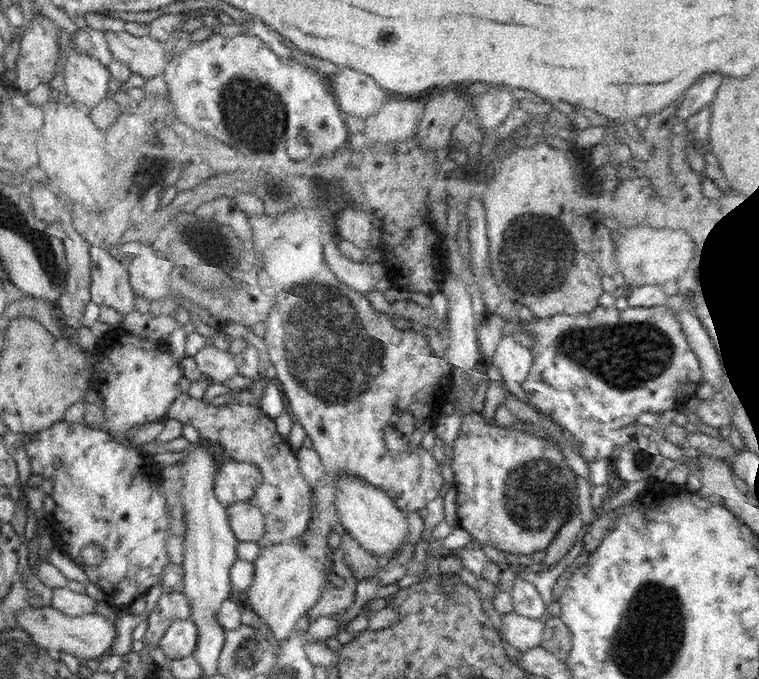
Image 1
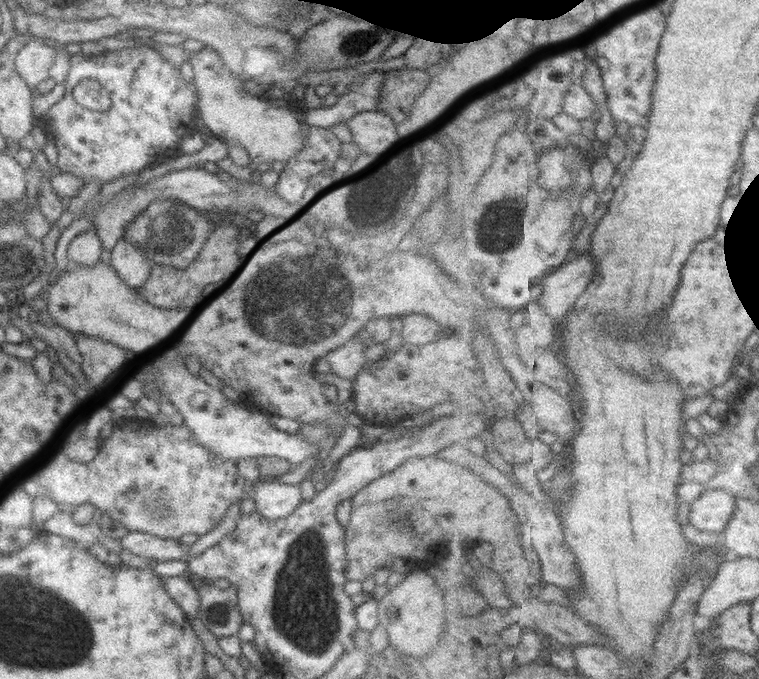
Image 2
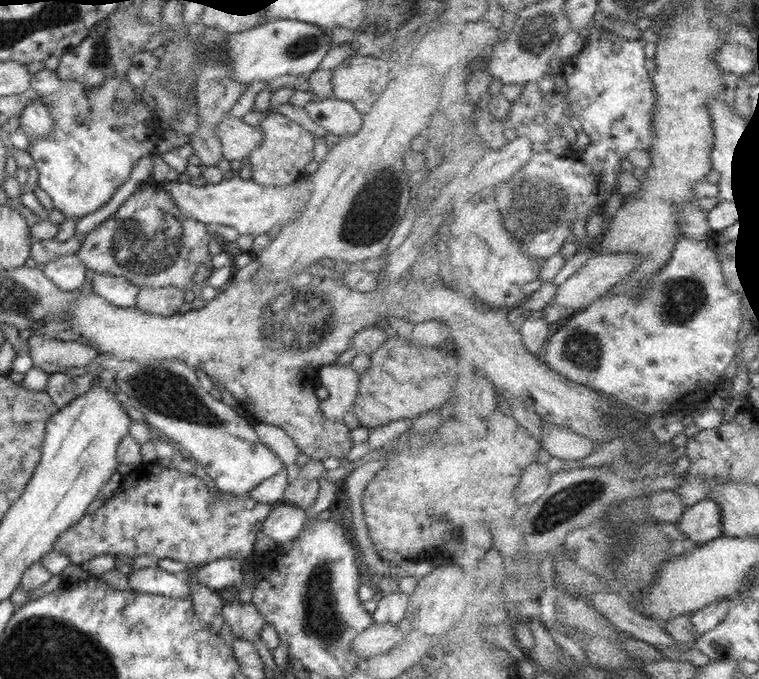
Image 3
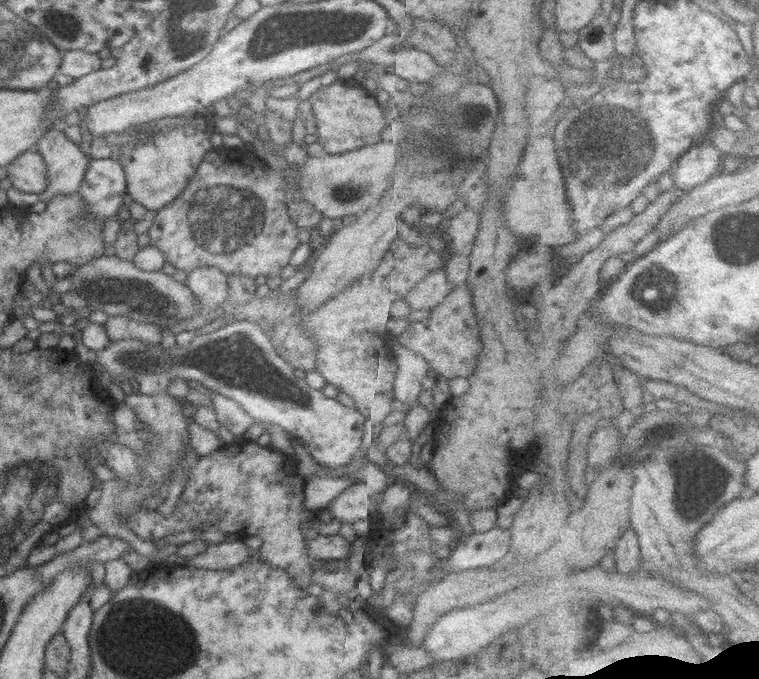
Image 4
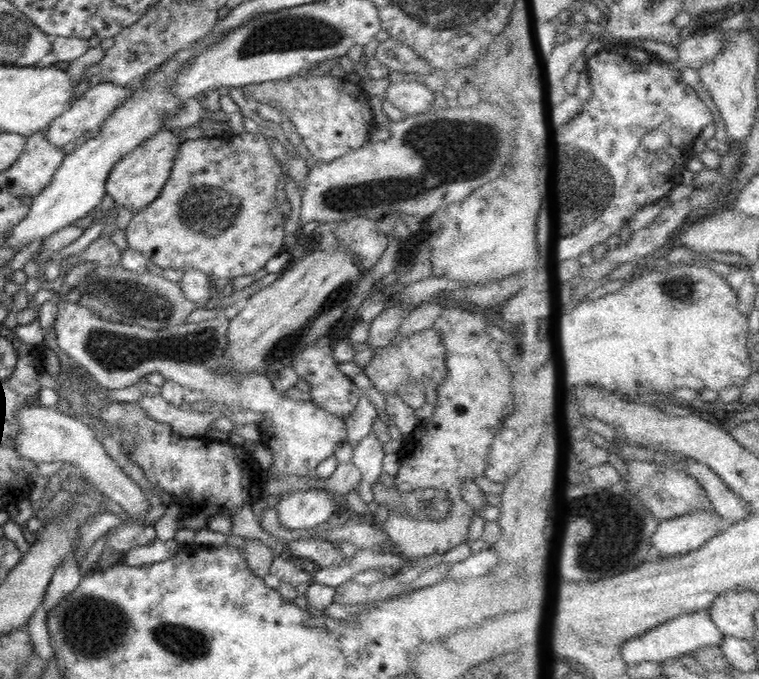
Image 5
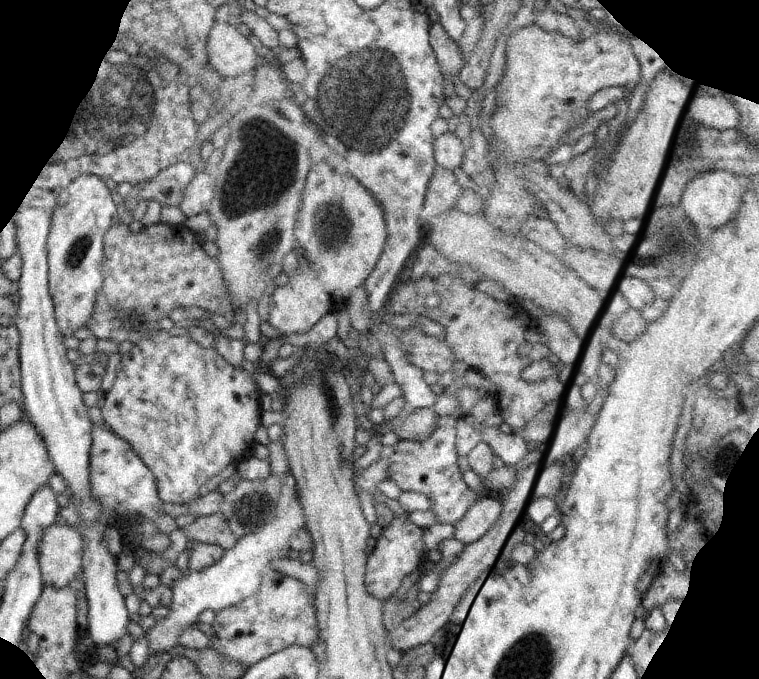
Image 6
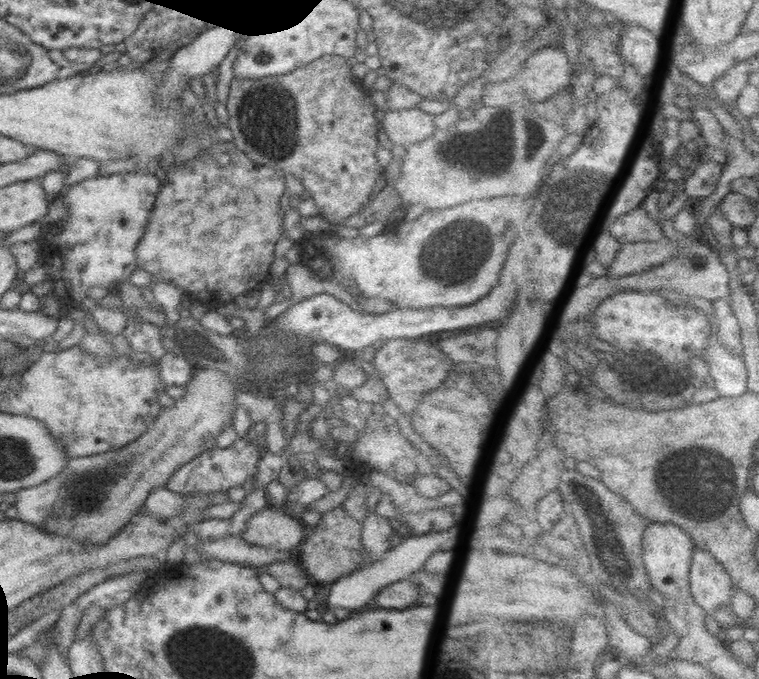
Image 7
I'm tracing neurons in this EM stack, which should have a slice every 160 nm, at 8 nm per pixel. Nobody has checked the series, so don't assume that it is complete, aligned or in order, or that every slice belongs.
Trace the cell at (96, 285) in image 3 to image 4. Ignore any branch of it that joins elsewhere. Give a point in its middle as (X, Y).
(209, 285)

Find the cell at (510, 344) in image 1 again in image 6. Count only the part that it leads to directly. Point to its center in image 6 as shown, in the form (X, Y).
(472, 526)

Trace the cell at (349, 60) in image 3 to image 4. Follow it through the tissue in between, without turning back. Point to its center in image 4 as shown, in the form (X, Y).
(430, 37)

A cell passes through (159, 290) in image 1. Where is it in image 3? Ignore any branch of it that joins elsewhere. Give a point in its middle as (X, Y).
(337, 116)

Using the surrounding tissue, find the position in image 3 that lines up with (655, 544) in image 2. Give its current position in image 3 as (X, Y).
(666, 550)

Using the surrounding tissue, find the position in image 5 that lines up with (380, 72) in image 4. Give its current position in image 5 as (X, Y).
(371, 75)

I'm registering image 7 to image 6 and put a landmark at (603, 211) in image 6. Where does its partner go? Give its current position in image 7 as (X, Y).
(594, 430)

